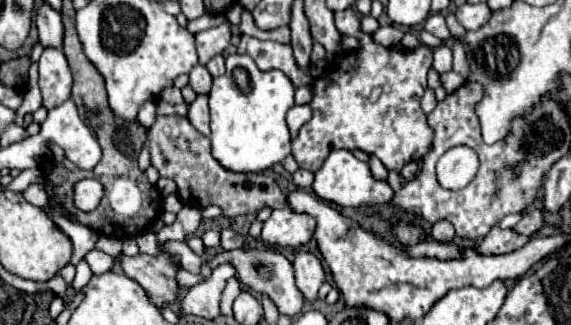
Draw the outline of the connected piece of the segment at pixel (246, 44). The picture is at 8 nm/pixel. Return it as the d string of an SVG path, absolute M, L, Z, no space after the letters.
M242 35L238 53L250 55L262 71L280 69L292 83L310 85L310 89L312 89L312 101L310 101L312 119L300 129L298 137L292 141L292 155L302 169L318 171L318 167L322 167L322 163L326 161L326 155L330 155L330 151L362 149L366 153L374 153L386 165L386 169L400 171L406 163L422 159L422 155L432 145L434 133L428 127L426 115L420 109L420 99L428 87L426 77L432 67L432 49L426 45L418 45L412 51L406 51L406 49L398 51L396 47L384 47L384 45L376 43L376 61L342 61L342 65L332 65L322 77L312 77L310 69L298 67L290 45L282 45L276 41L260 41L256 37Z

